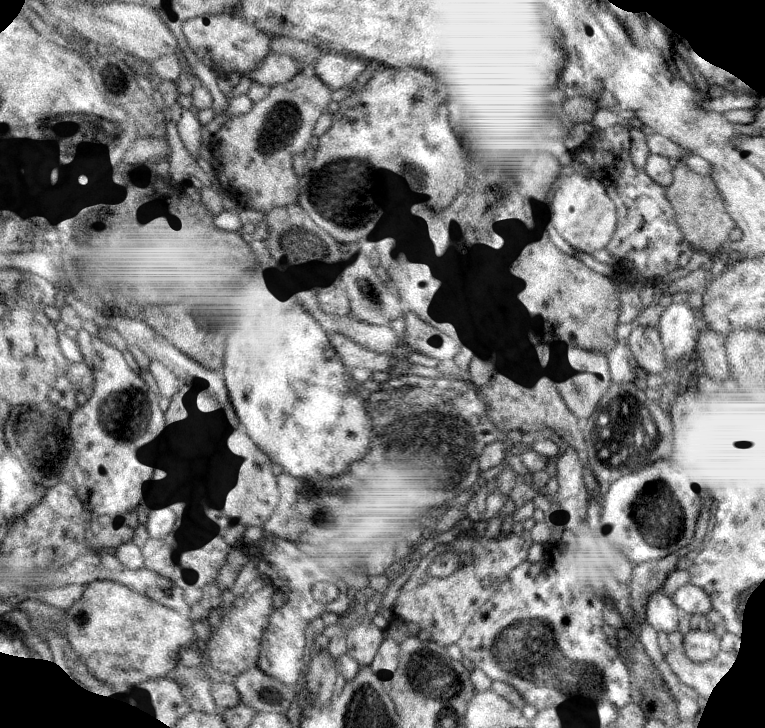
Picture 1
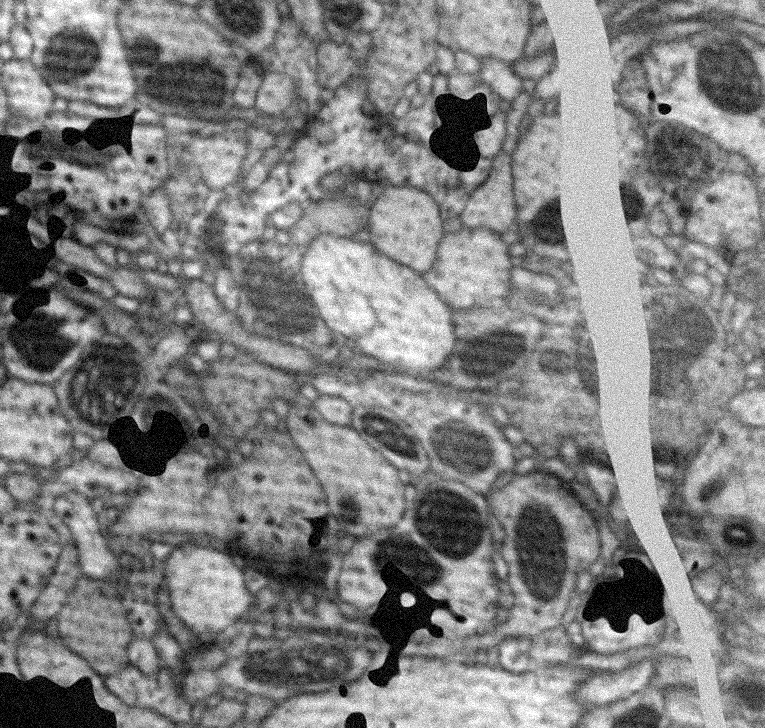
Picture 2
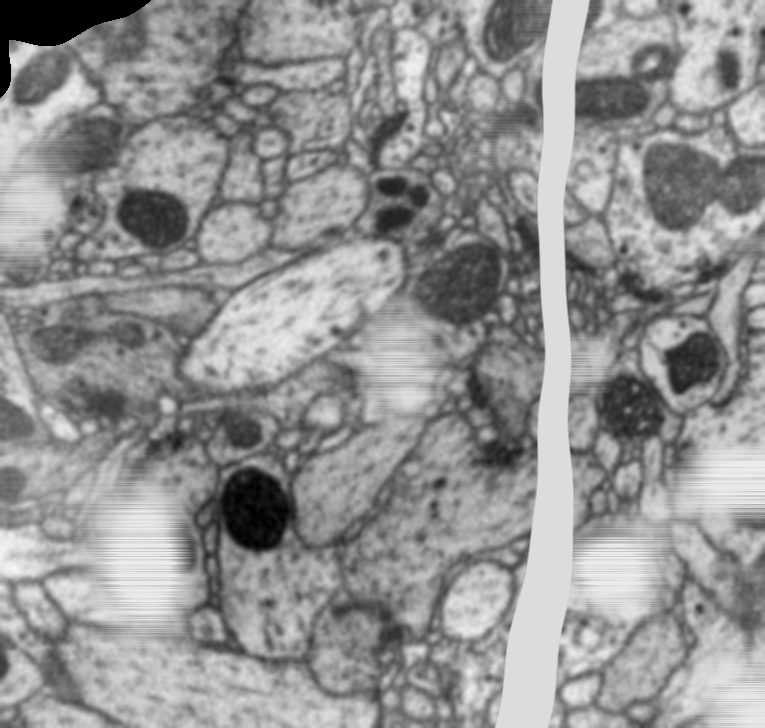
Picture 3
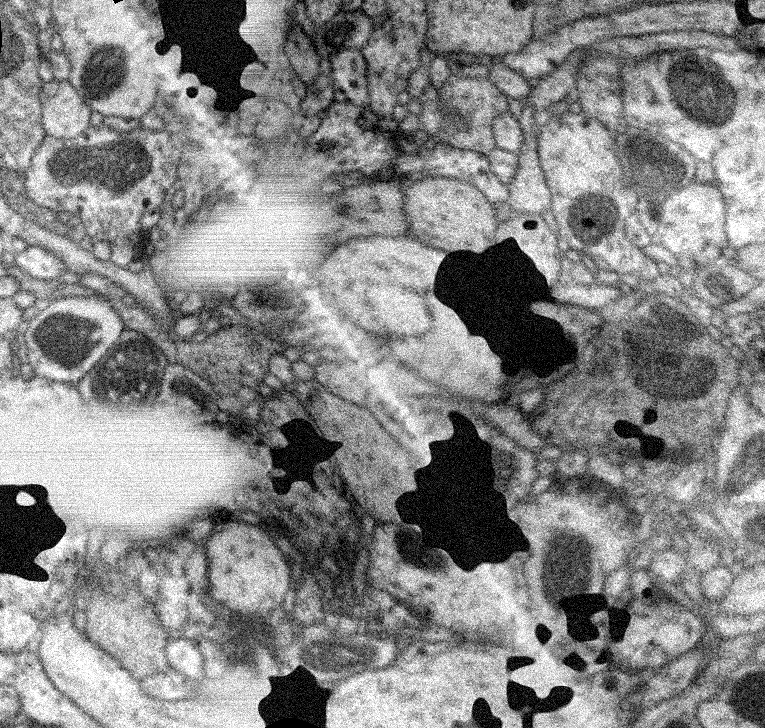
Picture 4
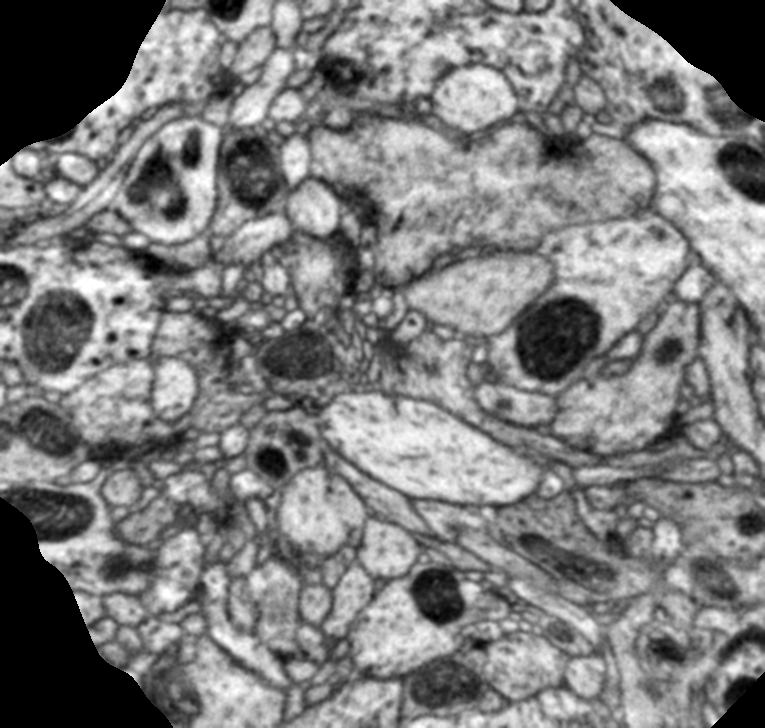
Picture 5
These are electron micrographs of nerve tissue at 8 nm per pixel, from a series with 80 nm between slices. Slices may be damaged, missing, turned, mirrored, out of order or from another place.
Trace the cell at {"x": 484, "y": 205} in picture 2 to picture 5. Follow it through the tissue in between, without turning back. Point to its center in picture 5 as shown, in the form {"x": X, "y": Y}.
{"x": 351, "y": 590}

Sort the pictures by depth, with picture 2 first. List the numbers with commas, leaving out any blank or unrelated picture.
2, 4, 1, 3, 5

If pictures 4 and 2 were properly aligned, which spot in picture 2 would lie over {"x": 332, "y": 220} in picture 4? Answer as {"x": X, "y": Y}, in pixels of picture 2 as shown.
{"x": 322, "y": 218}

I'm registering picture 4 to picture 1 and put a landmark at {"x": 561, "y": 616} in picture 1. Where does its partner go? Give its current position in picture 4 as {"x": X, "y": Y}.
{"x": 111, "y": 210}

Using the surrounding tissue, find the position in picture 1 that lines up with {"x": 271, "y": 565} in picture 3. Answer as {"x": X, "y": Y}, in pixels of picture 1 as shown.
{"x": 379, "y": 152}

